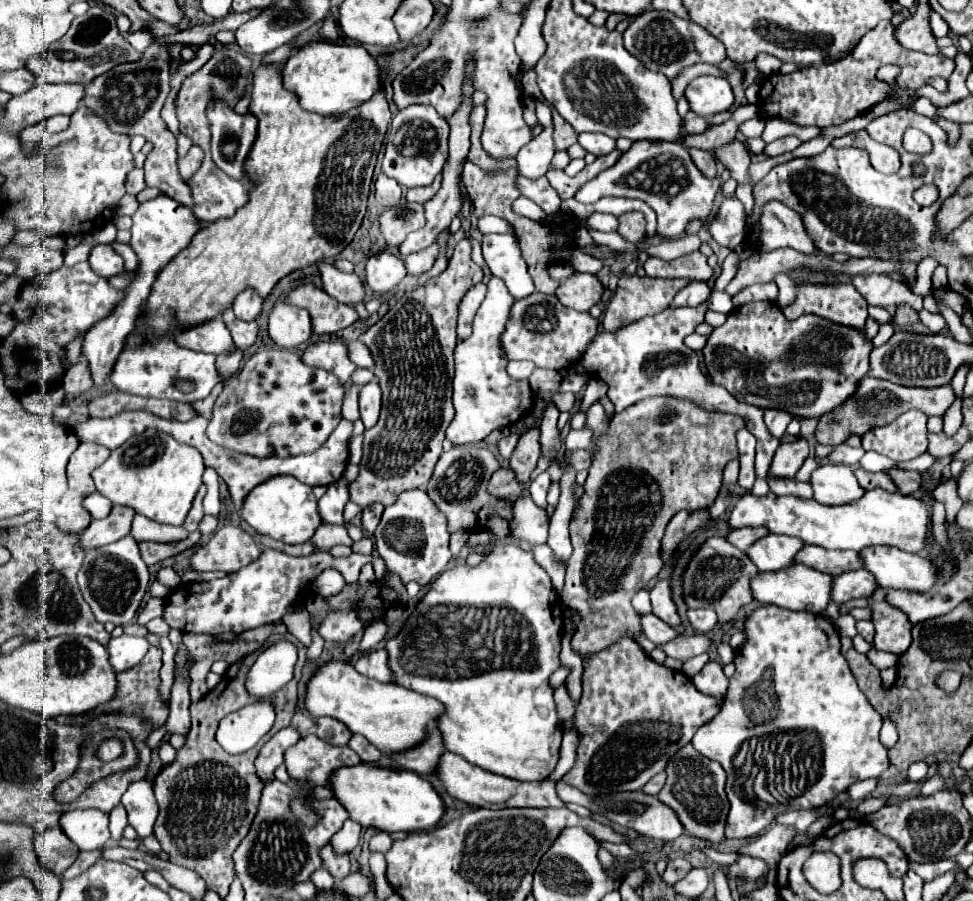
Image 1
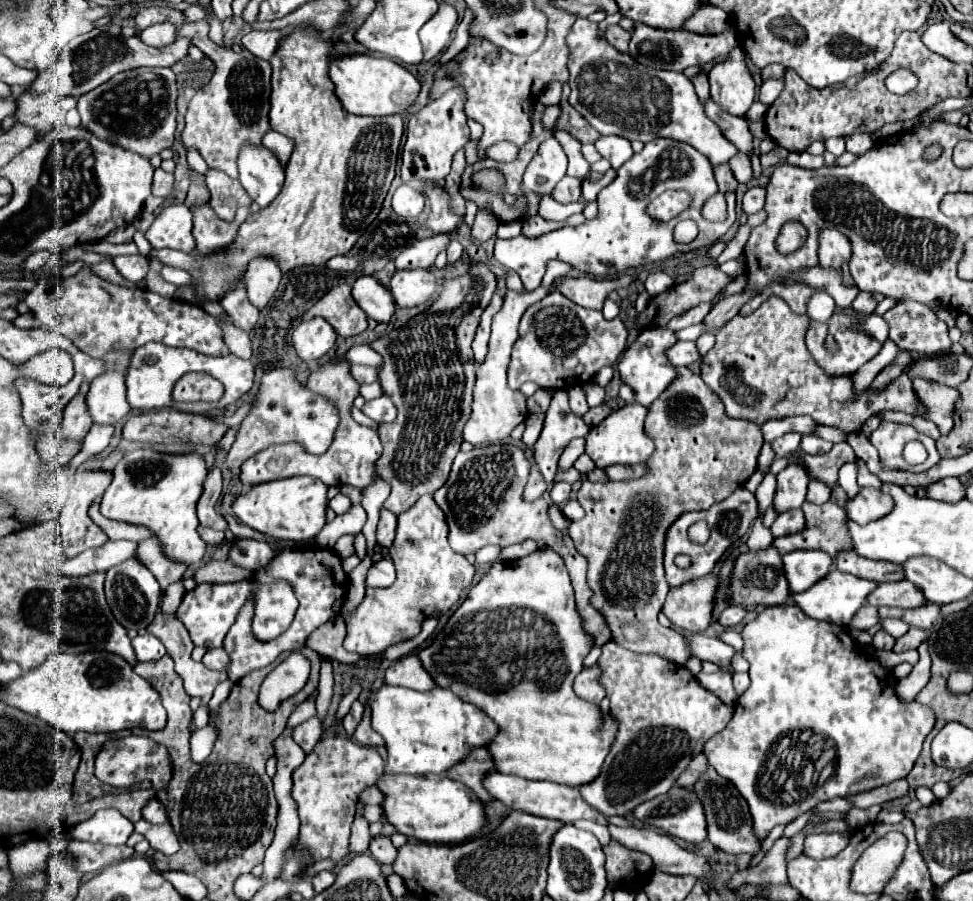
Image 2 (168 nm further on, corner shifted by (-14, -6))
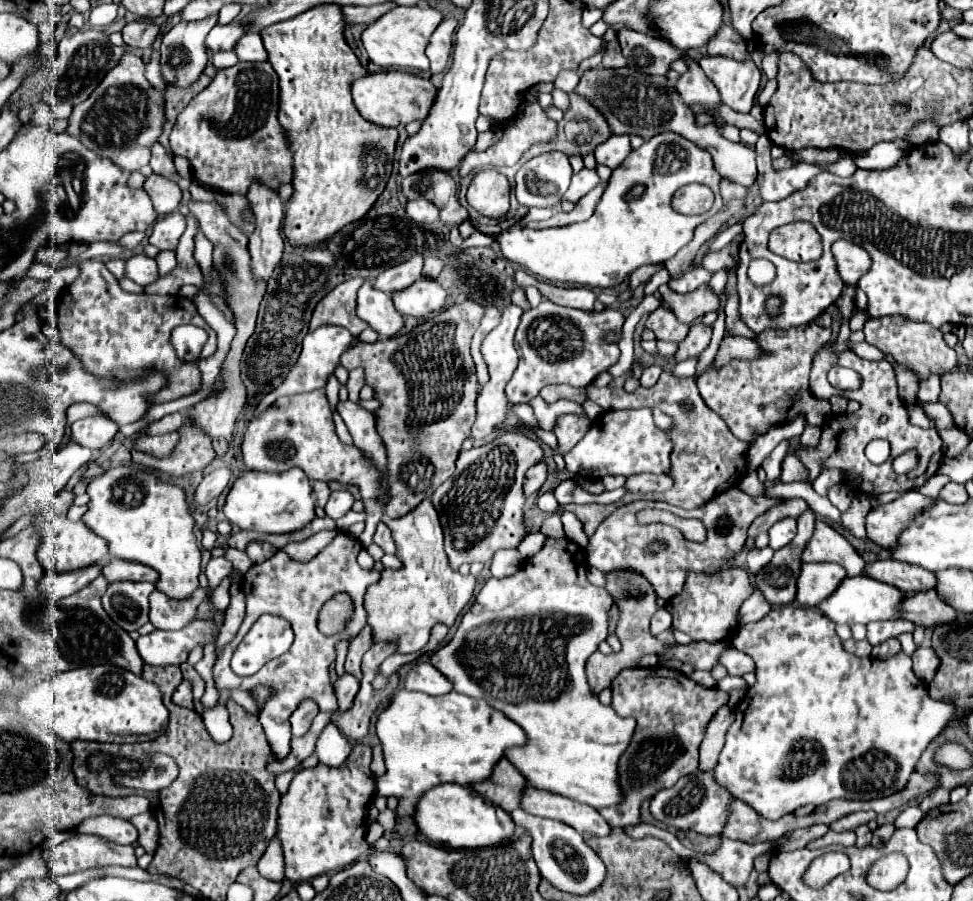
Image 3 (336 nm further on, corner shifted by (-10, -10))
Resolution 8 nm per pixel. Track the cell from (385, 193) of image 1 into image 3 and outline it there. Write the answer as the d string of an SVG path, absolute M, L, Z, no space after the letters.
M417 198L417 200L407 200L405 204L405 212L413 222L435 222L439 220L439 210L425 198Z

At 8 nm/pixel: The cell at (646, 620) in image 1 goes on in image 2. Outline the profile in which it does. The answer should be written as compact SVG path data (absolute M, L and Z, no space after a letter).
M687 634L685 640L689 642L689 646L693 650L693 656L697 656L699 660L715 662L715 664L719 664L723 668L731 666L731 658L737 654L735 648L723 644L717 638L705 636L705 634Z

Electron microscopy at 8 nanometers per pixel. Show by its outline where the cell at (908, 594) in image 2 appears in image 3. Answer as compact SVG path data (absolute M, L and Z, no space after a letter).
M921 590L915 594L905 594L901 618L931 628L939 622L951 622L955 618L955 610L943 600L939 600L935 590Z

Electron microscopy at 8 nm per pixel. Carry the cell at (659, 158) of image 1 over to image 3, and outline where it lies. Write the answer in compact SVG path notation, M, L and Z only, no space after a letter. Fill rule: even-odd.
M663 132L647 140L639 150L633 150L625 162L613 170L589 220L545 230L513 226L501 232L497 242L505 260L527 268L537 278L593 288L617 286L639 266L663 264L693 240L695 226L717 214L723 206L719 180L721 176L715 172L713 160L703 148L679 134ZM691 182L709 186L715 192L715 204L703 216L687 218L685 222L683 214L673 214L669 202L679 186Z

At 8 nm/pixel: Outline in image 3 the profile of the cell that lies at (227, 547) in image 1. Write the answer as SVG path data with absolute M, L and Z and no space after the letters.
M251 542L251 544L247 544L245 552L253 564L259 564L259 562L265 562L267 558L271 558L275 548L267 542Z

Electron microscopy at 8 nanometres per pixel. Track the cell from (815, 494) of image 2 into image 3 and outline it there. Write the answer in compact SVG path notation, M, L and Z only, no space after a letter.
M807 508L797 522L799 532L793 542L779 548L773 560L761 570L761 574L755 574L755 586L763 590L763 596L767 598L767 602L771 602L771 606L783 606L795 600L795 580L799 576L801 552L813 534L815 512Z

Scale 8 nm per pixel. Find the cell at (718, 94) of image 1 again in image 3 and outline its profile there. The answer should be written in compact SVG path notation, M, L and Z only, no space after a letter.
M705 56L699 66L707 78L717 86L721 102L735 112L749 112L753 98L761 84L761 72L747 56L745 60L733 60L723 56Z

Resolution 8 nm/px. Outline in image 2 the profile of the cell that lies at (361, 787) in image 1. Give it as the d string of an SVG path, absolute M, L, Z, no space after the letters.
M383 774L377 786L385 792L383 810L385 818L405 836L413 836L421 842L437 844L461 844L473 838L487 820L485 804L467 790L461 782L447 776L389 776Z

